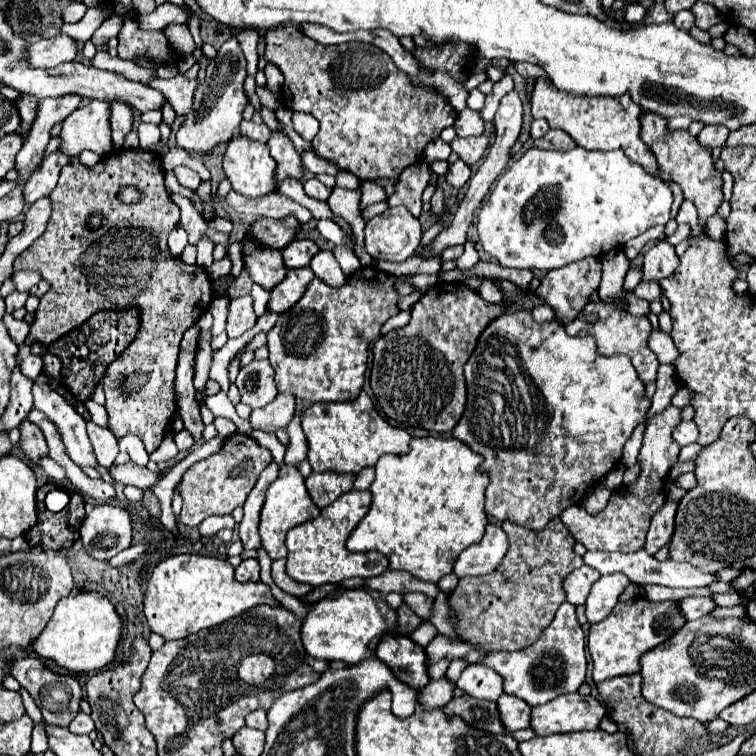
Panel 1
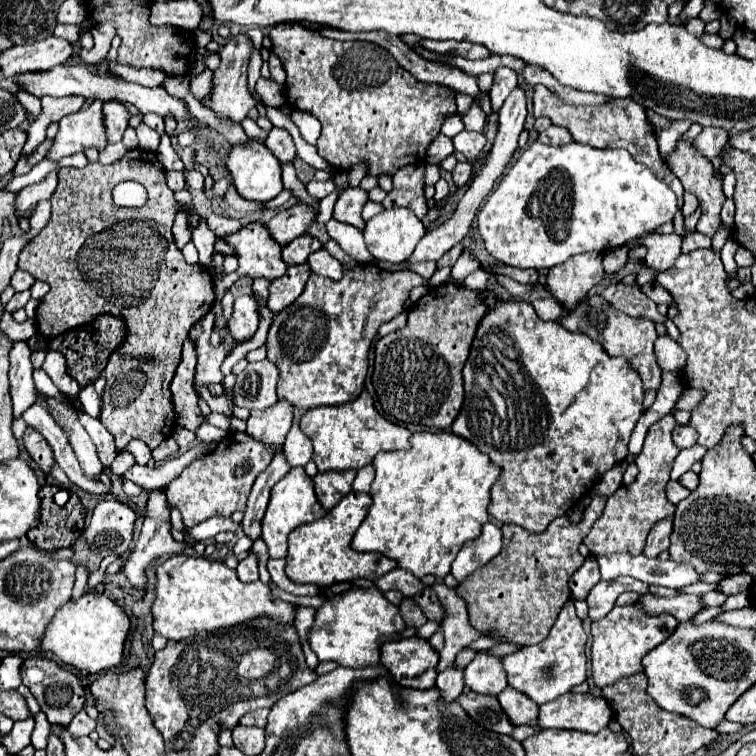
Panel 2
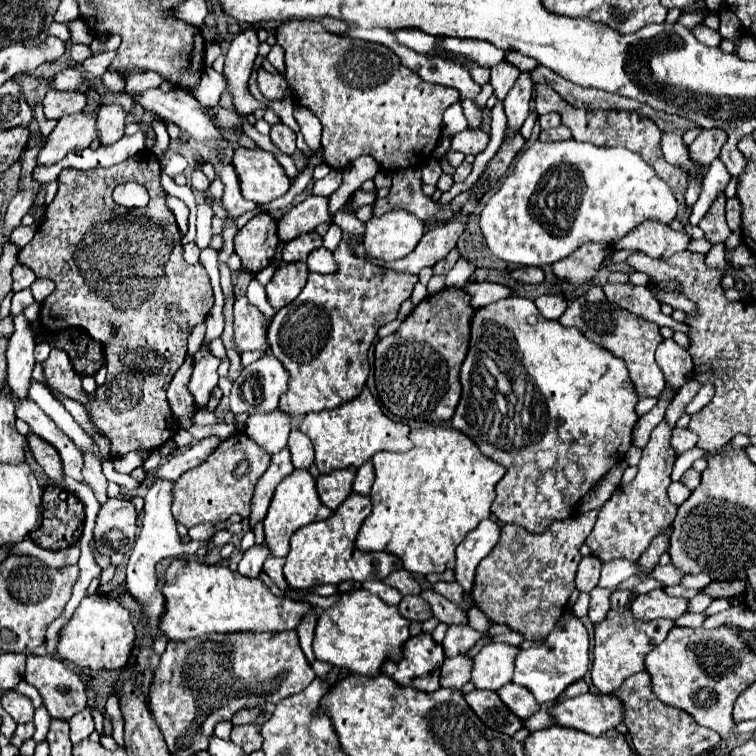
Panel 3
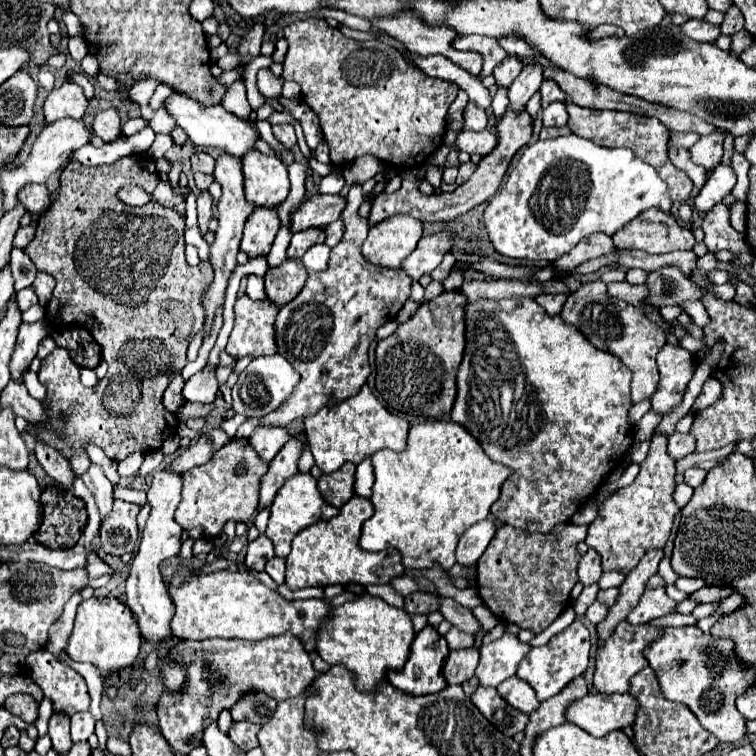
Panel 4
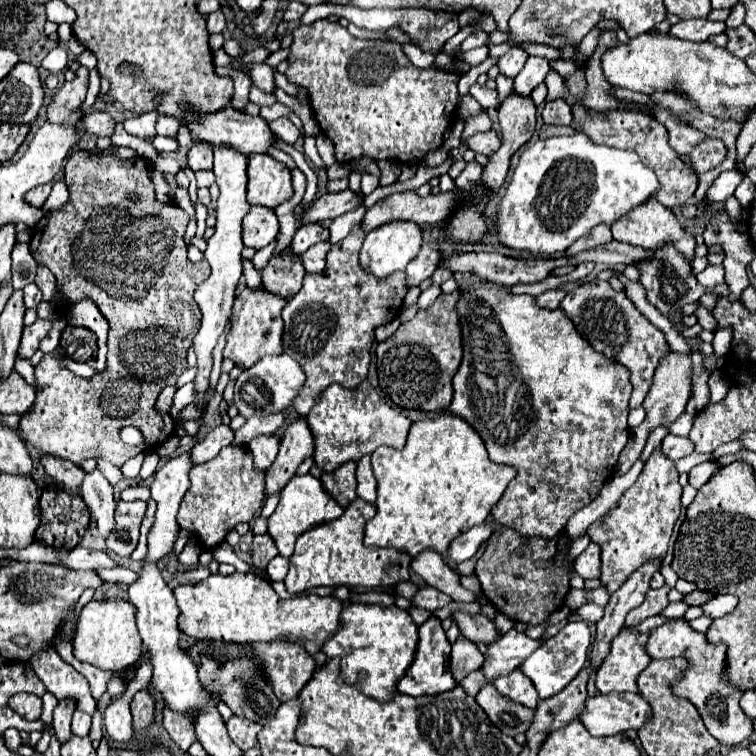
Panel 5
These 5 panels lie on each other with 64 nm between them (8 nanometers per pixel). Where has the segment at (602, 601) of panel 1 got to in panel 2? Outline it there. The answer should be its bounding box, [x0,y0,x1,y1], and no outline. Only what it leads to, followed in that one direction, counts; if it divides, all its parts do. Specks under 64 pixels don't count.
[586,576,648,620]

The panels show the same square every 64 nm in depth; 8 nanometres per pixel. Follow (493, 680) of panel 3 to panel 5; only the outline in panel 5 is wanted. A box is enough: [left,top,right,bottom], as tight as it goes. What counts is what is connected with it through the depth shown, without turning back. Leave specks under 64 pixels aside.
[482,630,546,682]

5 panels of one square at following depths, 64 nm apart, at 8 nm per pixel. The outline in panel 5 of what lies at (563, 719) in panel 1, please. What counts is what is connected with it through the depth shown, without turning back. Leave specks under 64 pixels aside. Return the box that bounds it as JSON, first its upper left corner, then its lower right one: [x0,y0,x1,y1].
[580,694,652,736]

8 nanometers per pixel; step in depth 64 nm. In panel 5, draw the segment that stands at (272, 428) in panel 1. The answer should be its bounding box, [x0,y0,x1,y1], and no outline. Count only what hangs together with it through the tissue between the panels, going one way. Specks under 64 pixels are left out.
[248,436,278,474]

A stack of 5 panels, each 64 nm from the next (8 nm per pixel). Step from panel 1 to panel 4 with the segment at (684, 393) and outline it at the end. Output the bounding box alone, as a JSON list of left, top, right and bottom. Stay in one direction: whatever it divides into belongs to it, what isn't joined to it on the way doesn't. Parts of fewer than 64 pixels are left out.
[692,376,722,412]

